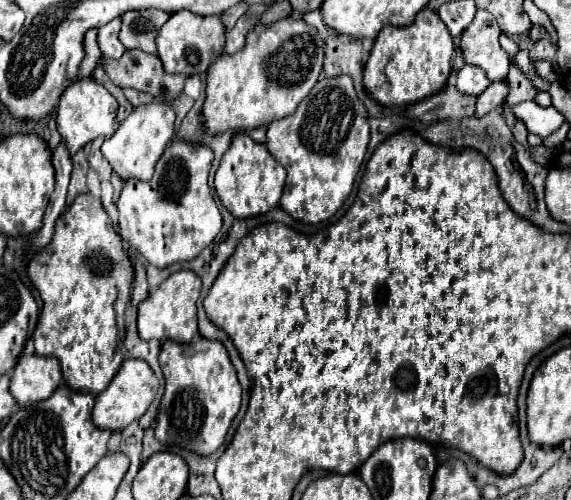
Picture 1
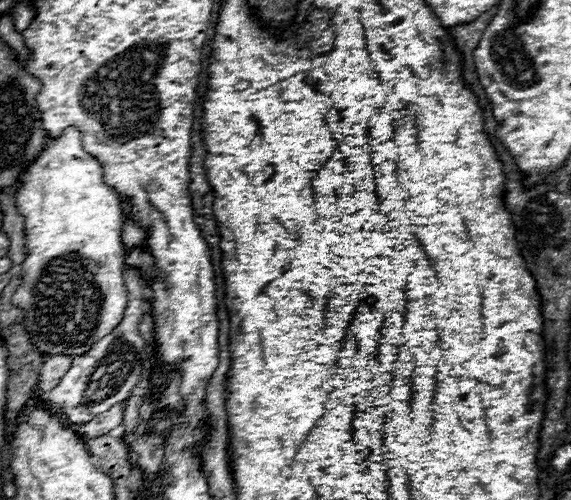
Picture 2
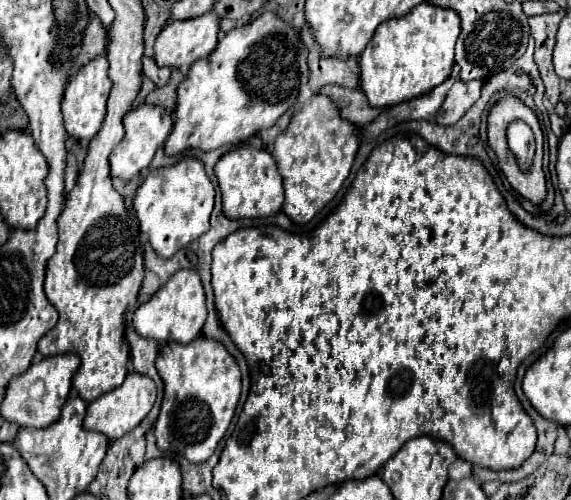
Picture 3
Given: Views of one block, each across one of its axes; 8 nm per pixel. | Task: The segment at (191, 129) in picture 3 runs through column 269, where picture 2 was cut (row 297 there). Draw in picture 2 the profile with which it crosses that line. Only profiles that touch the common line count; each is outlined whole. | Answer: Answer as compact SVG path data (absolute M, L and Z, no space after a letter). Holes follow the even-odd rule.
M68 128L60 138L50 140L48 148L44 148L44 152L38 156L38 160L24 172L22 176L22 188L16 190L16 208L18 212L24 216L24 236L26 236L26 258L22 262L24 266L24 274L22 274L22 284L18 286L18 290L12 296L12 302L26 310L26 328L30 332L30 340L34 344L34 348L40 354L64 354L64 356L82 356L86 354L86 350L90 350L90 346L94 342L98 342L102 336L110 334L110 330L114 330L114 326L118 326L118 322L122 320L122 312L126 310L126 286L124 286L124 242L122 242L122 226L124 226L124 216L122 216L122 202L120 196L114 188L110 188L108 184L104 184L104 170L100 166L100 162L90 156L84 146L82 146L82 134L76 128Z

